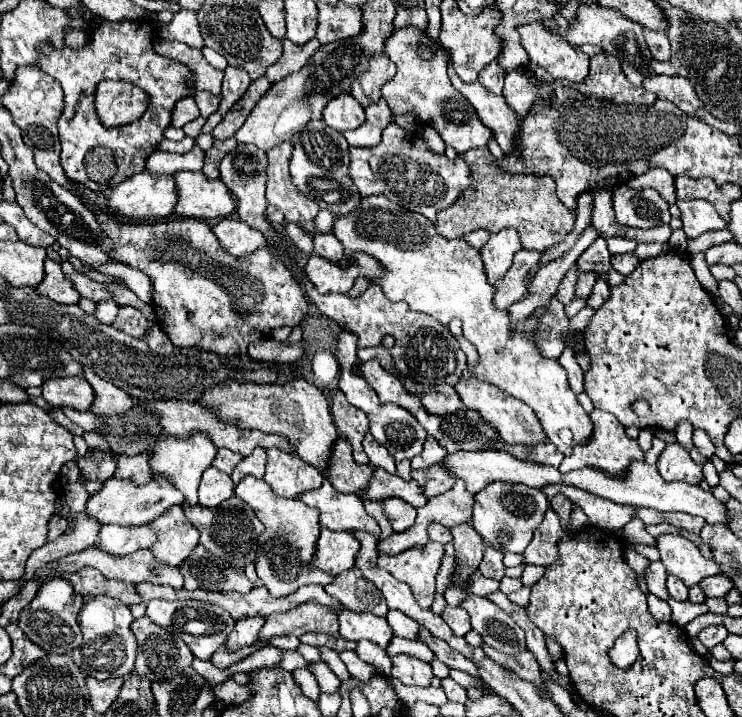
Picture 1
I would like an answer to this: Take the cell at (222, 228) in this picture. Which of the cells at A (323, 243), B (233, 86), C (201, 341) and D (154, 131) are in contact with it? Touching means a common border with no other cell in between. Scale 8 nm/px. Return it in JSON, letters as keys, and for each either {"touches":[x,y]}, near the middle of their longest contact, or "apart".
{"A":"apart","B":"apart","C":{"touches":[227,251]},"D":"apart"}

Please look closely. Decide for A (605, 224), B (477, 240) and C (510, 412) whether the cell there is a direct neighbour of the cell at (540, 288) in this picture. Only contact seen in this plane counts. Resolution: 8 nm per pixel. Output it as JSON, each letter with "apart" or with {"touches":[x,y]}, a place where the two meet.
{"A":{"touches":[595,229]},"B":"apart","C":"apart"}

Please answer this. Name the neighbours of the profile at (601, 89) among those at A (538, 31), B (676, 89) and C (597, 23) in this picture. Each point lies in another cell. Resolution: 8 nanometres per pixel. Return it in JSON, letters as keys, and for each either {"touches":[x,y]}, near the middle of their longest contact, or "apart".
{"A":{"touches":[587,73]},"B":{"touches":[650,91]},"C":{"touches":[622,68]}}

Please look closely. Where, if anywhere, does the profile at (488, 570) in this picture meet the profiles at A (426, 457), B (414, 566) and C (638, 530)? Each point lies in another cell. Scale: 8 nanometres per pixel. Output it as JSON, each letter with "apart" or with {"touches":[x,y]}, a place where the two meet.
{"A":"apart","B":"apart","C":"apart"}

